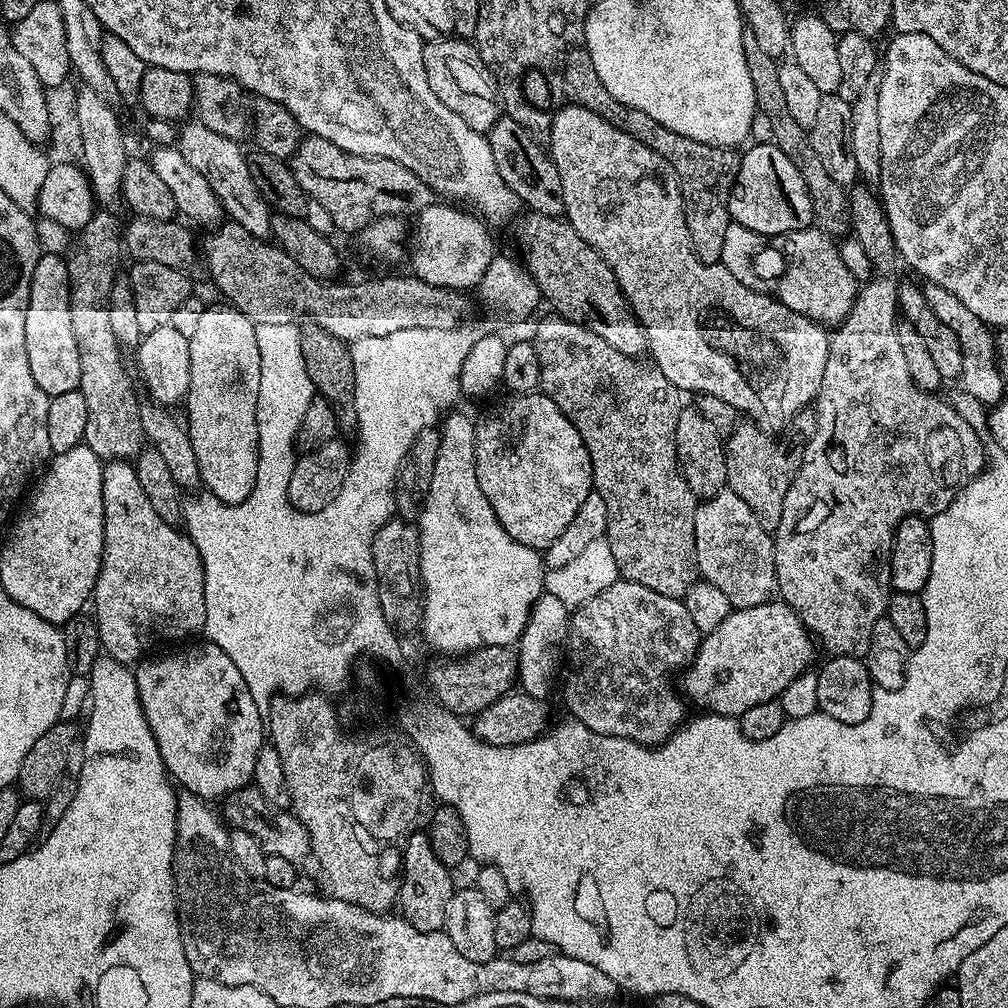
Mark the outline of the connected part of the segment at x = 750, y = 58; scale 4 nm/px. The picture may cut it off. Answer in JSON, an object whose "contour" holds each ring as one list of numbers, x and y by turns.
{"contour":[[750,31,744,33,742,50,746,54,746,70,750,73,750,82,754,82,757,109,764,112,766,118,770,118,770,123,774,125,772,143,782,150,782,154,786,154,786,158,790,158,790,162,794,162,794,166,798,166,808,187,815,223,833,237,843,237,850,228,849,193,846,191,845,185,834,182,834,178,830,178,830,173,822,167,822,162,814,151,809,129,798,126,798,122,794,122,794,118,790,118,790,114,784,109,786,97,784,97,778,79,778,70,780,69,778,60,761,49,754,34]]}

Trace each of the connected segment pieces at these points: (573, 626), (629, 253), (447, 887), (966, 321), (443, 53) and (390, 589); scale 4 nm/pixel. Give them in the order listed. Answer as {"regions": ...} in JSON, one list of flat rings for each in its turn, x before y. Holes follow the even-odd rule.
{"regions":[[[623,578,606,586,602,594,575,609,568,621,566,649,572,669,568,672,564,700,572,711,569,712,571,719,598,734,626,738,649,746,664,743,686,720,685,701,672,693,668,679,692,663,701,639,702,633,698,626,694,626,694,618,690,618,690,610,686,610,683,599,646,590,646,586,638,586]],[[566,104,557,107,555,112,556,117,554,115,551,117,550,127,546,132,546,137,548,136,546,148,552,161,556,163,558,178,562,178,564,216,571,224,572,229,605,260,610,266,610,270,614,270,614,278,618,278,618,286,622,286,633,314,639,318,640,324,644,328,648,339,648,352,650,357,652,356,651,363,659,368,662,374,666,374,666,378,670,378,670,382,674,382,674,386,678,386,681,393,692,392,691,394,701,396,714,394,714,398,722,398,722,402,730,402,730,406,734,406,737,413,744,415,745,412,748,415,745,417,751,423,758,425,764,432,780,434,787,424,789,427,795,421,801,410,809,407,815,401,818,390,822,386,822,374,826,371,829,329,825,325,816,323,815,320,790,310,775,295,767,296,764,292,755,292,754,289,747,288,743,279,734,277,720,262,704,264,697,258,696,250,692,247,692,235,684,213,680,180,673,168,666,162,666,158,654,154,654,150,650,150,650,146,642,146,642,142,638,142,638,138,630,138,630,134,618,130,618,126,606,122,606,118,594,114,590,108,583,108,581,104],[768,384,776,384,777,390,783,392,782,396,772,396,768,391]],[[427,831,416,832,404,844,404,869,399,869,400,894,398,912,414,930,438,932,443,929,448,913,448,903,454,891,453,873,434,854]],[[925,283,924,297,930,304,930,310,937,316,938,322,950,326,954,330,954,338,958,338,958,346,962,348,962,370,958,377,958,384,965,392,969,392,978,402,985,406,995,406,1005,399,1006,385,1002,382,1002,374,996,365,996,338,993,329,982,323,950,290,942,290,942,286]],[[464,38,446,40,430,40,422,50,422,66,426,66,426,79,430,82,430,90,442,98,470,130,487,133,502,115,502,104,498,99,496,75,482,62,480,52,475,43]],[[403,518,387,520,374,534,372,543,374,570,378,582,378,598,386,622,397,633,412,632,421,627,424,618,424,598,420,582,420,538,415,523]]]}

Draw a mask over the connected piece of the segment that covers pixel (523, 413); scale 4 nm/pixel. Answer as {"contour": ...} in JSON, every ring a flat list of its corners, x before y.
{"contour":[[535,391,528,396,512,394,507,398,509,400,494,405,481,420,475,421,478,486,482,486,482,494,486,494,486,502,490,502,502,530,506,530,514,542,543,550,574,522,578,506,582,506,593,491,590,454,586,442,582,442,582,434,574,430,570,418,566,418,548,396]]}

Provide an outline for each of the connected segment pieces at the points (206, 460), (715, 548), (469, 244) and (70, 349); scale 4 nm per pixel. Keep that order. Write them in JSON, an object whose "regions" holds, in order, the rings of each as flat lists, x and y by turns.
{"regions":[[[219,302,213,308,205,307,198,318,198,327,196,327,192,337,188,338,190,348,190,380,189,390,186,397,188,404,188,420,186,427,190,446,194,446,194,458,198,458,198,470,203,487,217,500,224,504,241,504,246,498,250,498,252,487,256,481,256,467,258,466,258,386,260,385,260,367,262,358,258,354,258,334,256,333,256,324,246,314,242,314,237,308,229,306,227,303]],[[725,490,697,503,694,518,694,542,696,543,696,566,699,575,714,586,718,586,718,590,722,590,726,598,730,598,733,609,758,606,773,599,776,592,776,567,772,549,774,540,769,529,763,528,754,510,750,510,750,506,746,506,746,502,738,498,738,494]],[[444,202,426,206,426,210,415,217,416,233,410,236,411,271,420,280,430,282,430,286,453,290,475,289,494,255,489,225,471,211,462,212,440,203]],[[45,251,38,266,34,266,34,278,30,282,30,302,26,310,26,358,30,358,30,374,34,374,34,382,42,386,49,398,77,391,82,378,78,342,74,342,74,326,70,326,69,287,67,259]]]}

